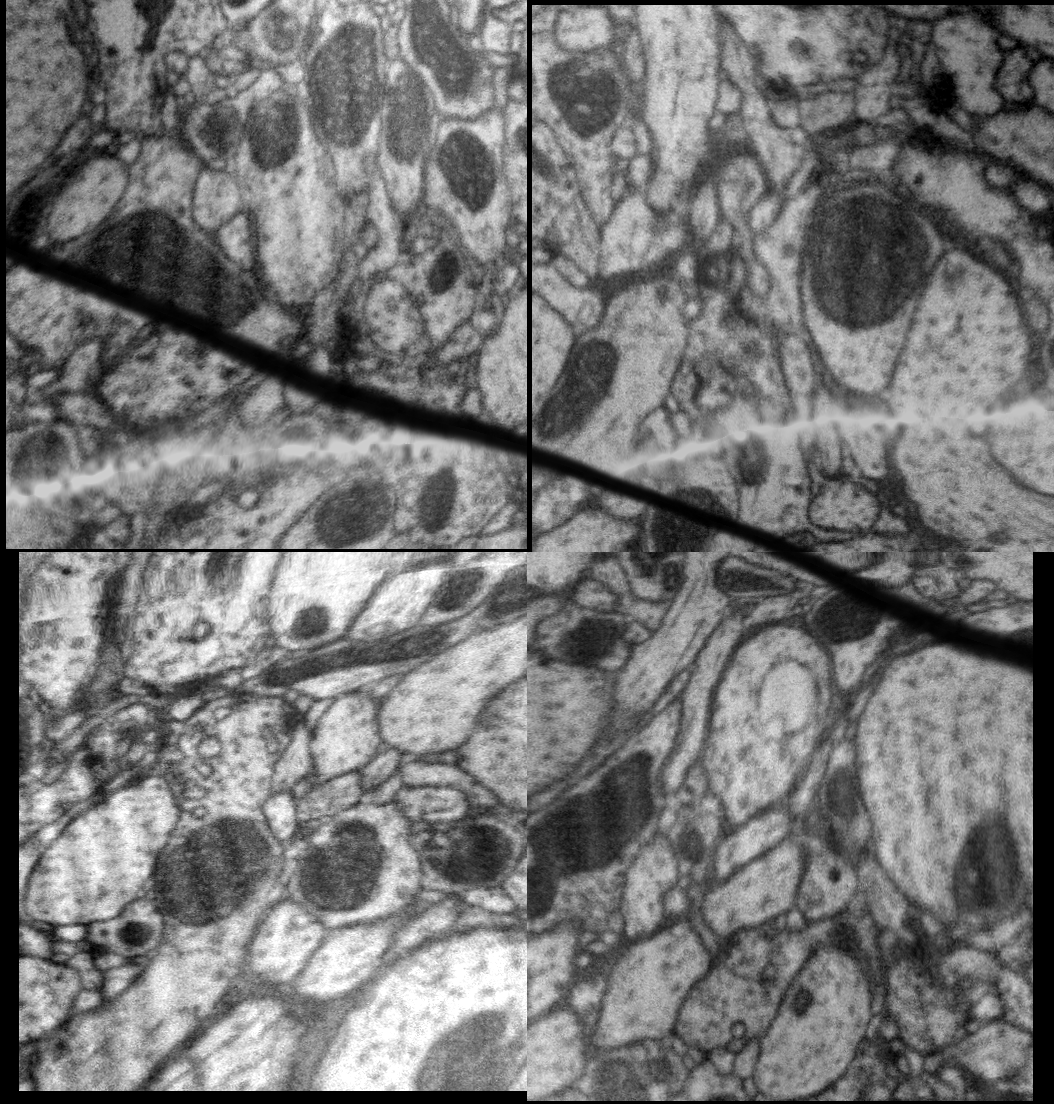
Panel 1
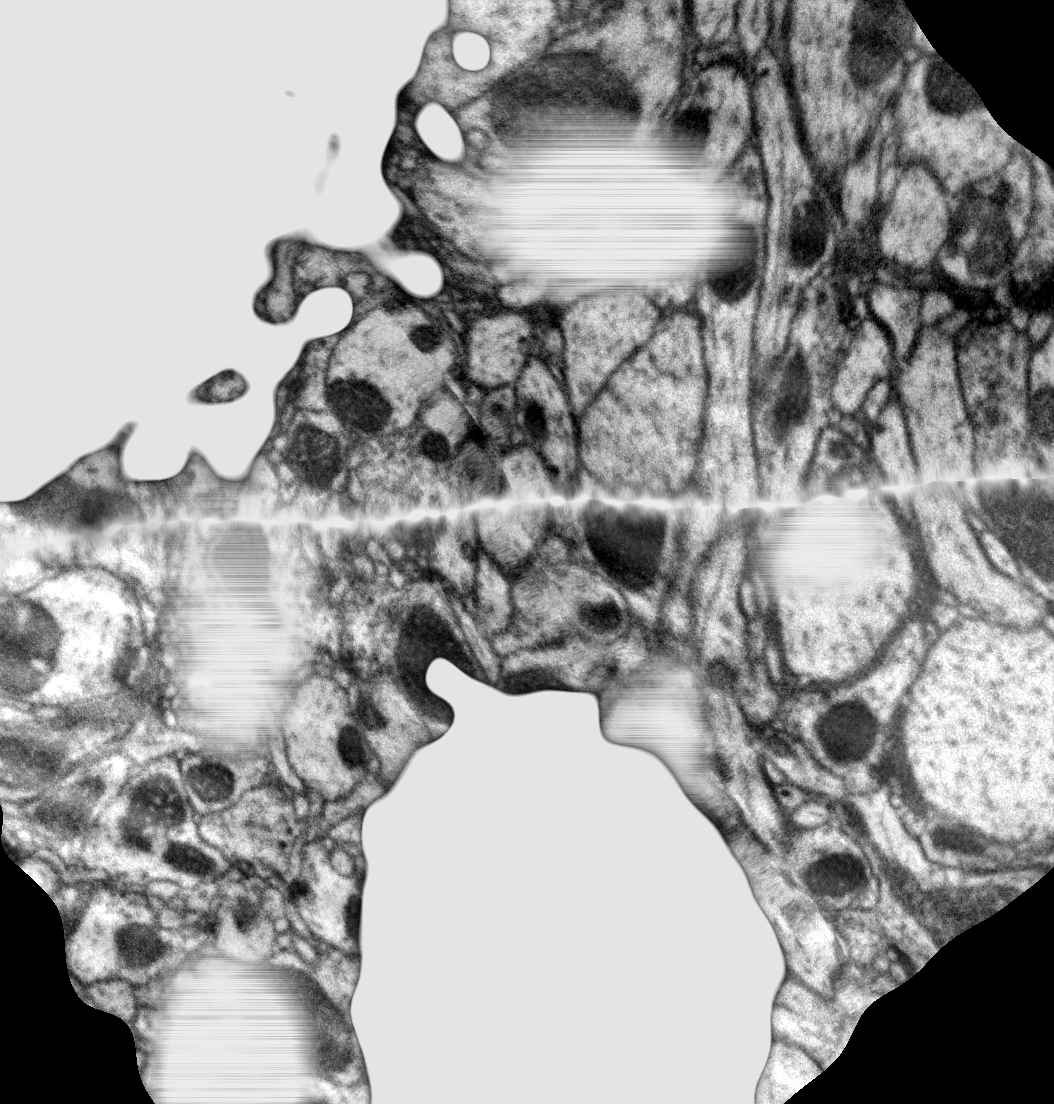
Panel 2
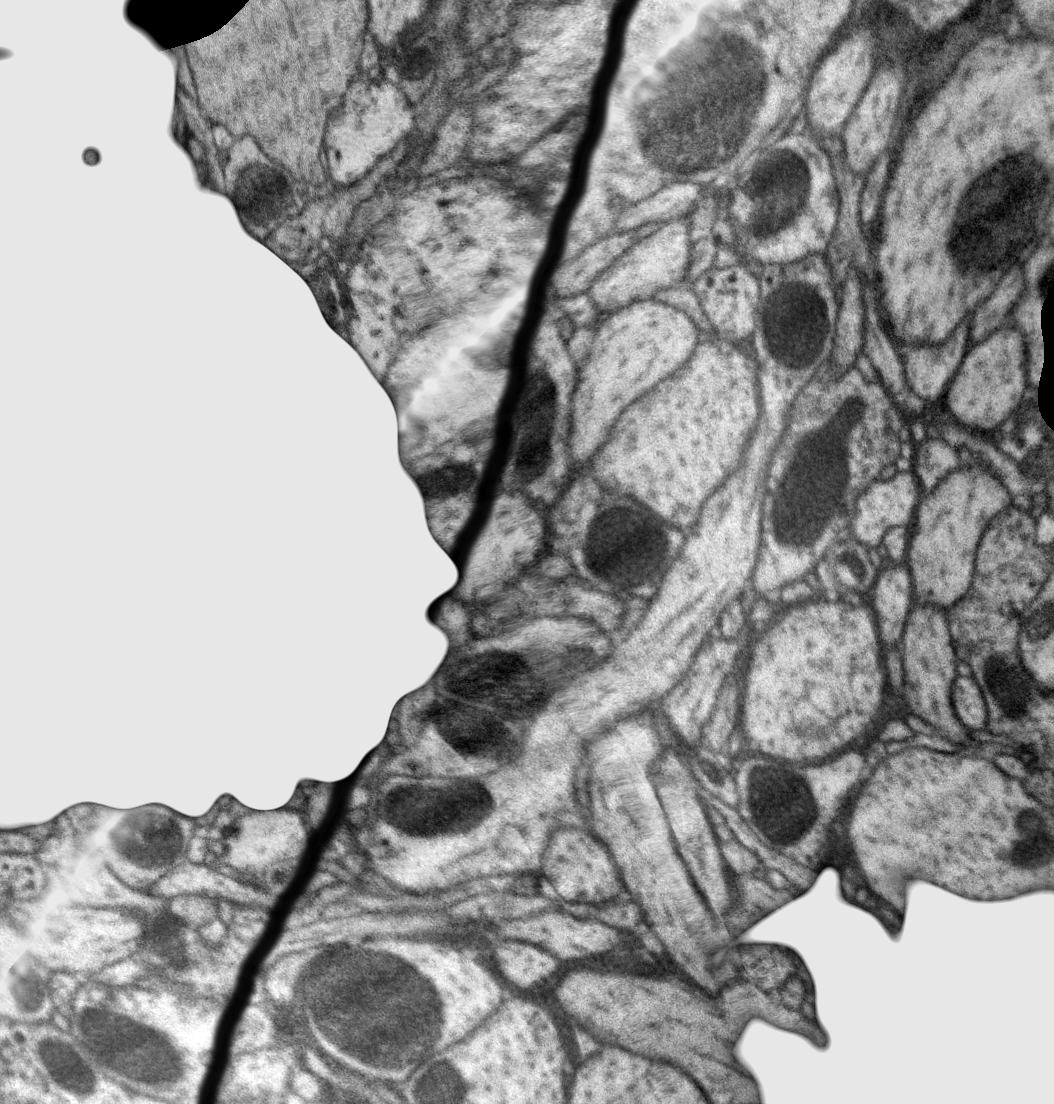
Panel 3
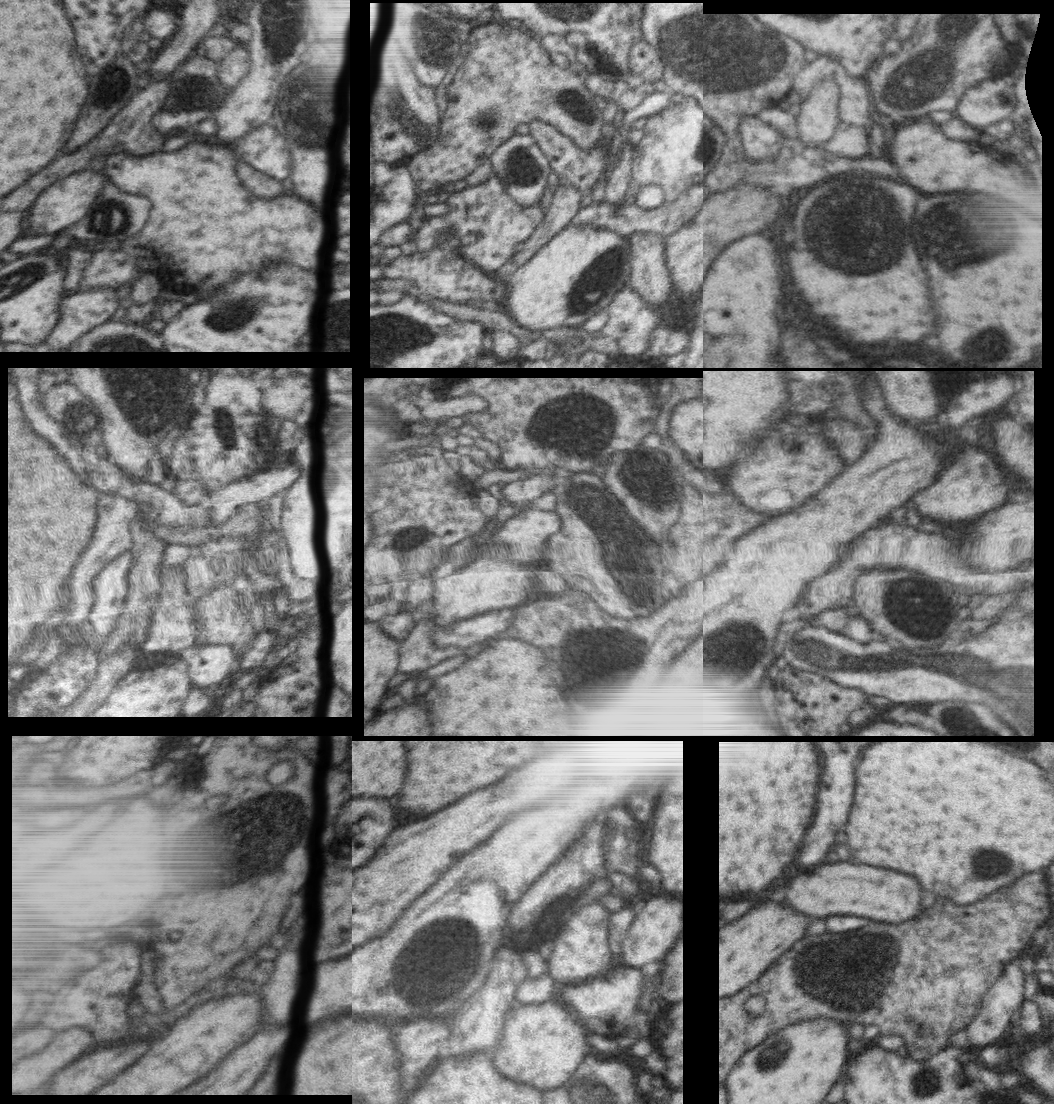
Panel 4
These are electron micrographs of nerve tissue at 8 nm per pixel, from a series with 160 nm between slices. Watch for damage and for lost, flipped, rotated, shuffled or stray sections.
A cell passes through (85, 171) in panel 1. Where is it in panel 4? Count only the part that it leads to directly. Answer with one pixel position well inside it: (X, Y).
(66, 202)

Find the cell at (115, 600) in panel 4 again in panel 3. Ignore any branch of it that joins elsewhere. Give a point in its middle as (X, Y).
(374, 117)

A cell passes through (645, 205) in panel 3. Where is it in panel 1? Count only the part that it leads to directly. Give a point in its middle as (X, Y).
(279, 810)

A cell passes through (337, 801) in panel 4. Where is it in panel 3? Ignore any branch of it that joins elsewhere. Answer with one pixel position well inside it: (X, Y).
(653, 264)

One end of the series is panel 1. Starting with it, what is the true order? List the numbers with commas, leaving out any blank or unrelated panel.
1, 3, 2, 4

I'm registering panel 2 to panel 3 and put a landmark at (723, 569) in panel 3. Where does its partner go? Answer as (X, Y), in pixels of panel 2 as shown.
(713, 524)

